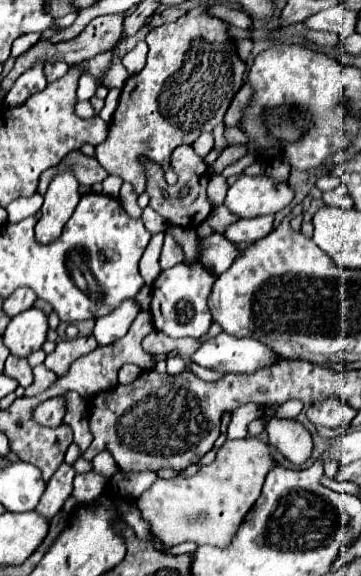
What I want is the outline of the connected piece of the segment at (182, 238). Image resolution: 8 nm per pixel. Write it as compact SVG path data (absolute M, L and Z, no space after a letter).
M168 225L168 233L172 233L184 247L184 253L186 253L186 261L196 261L196 231L194 229L180 229L180 227L172 227Z

